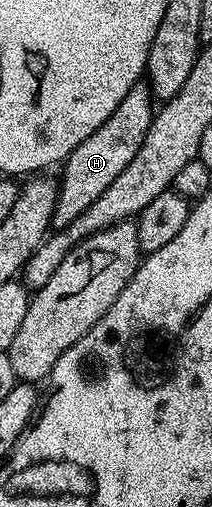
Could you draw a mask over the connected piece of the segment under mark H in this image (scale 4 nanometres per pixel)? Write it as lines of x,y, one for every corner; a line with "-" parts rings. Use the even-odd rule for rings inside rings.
139,82
124,94
124,102
112,110
112,114
101,124
76,150
72,150
61,165
62,176
58,180
58,197
56,198
56,210
52,214
52,225
55,229
67,228
116,178
124,171
124,166
136,158
136,150
144,146
144,138
154,121
156,101
151,93
149,83

